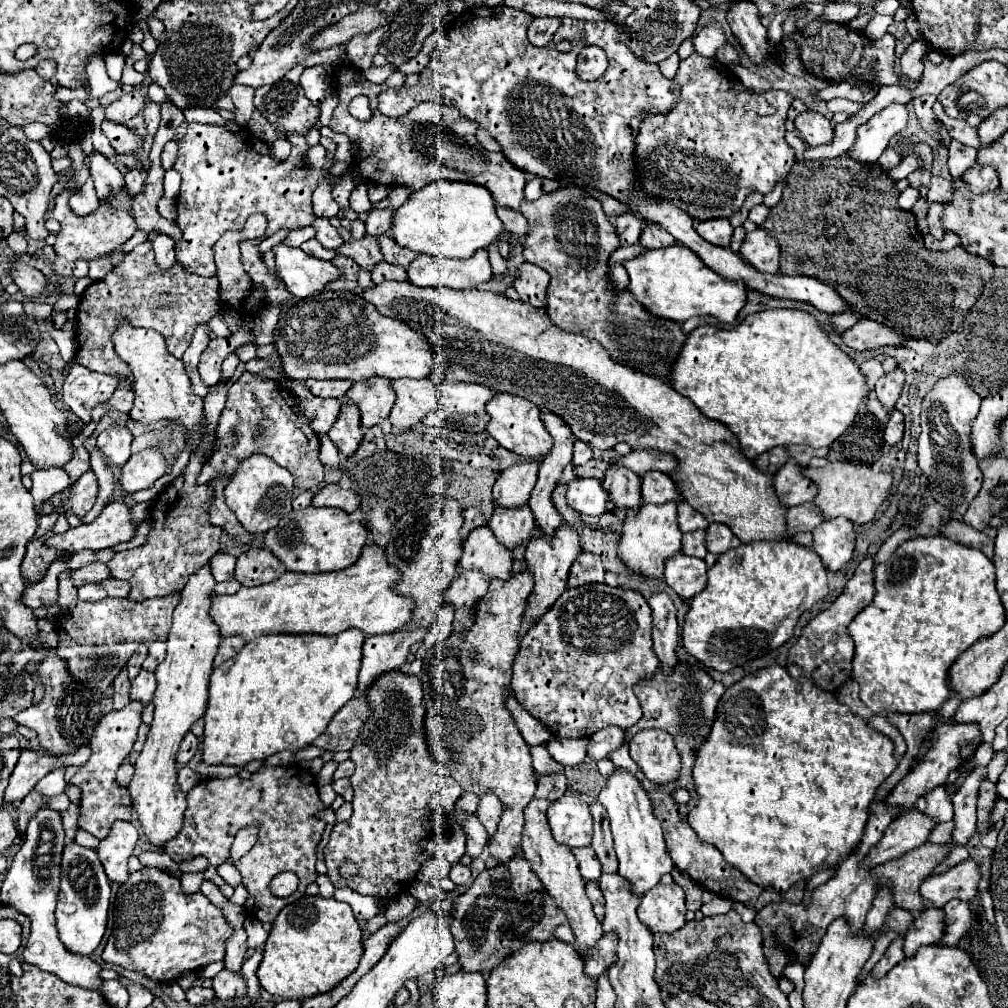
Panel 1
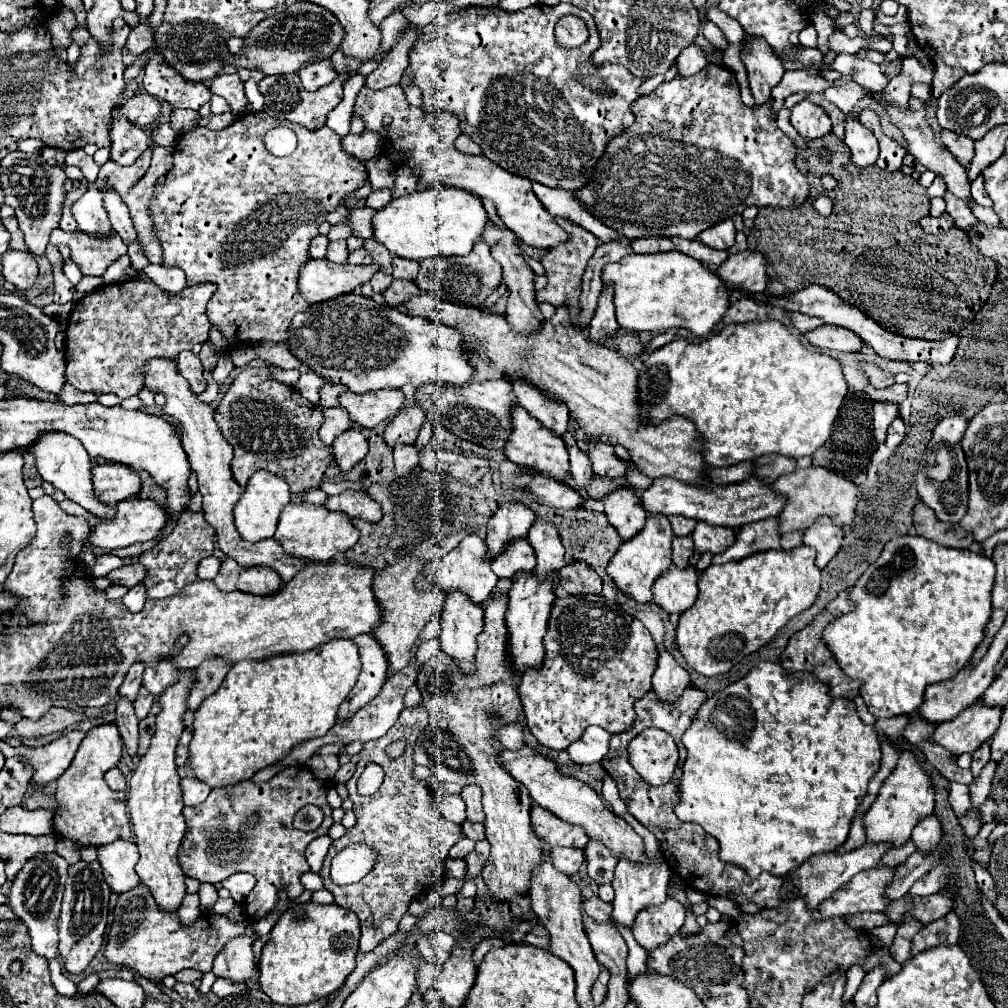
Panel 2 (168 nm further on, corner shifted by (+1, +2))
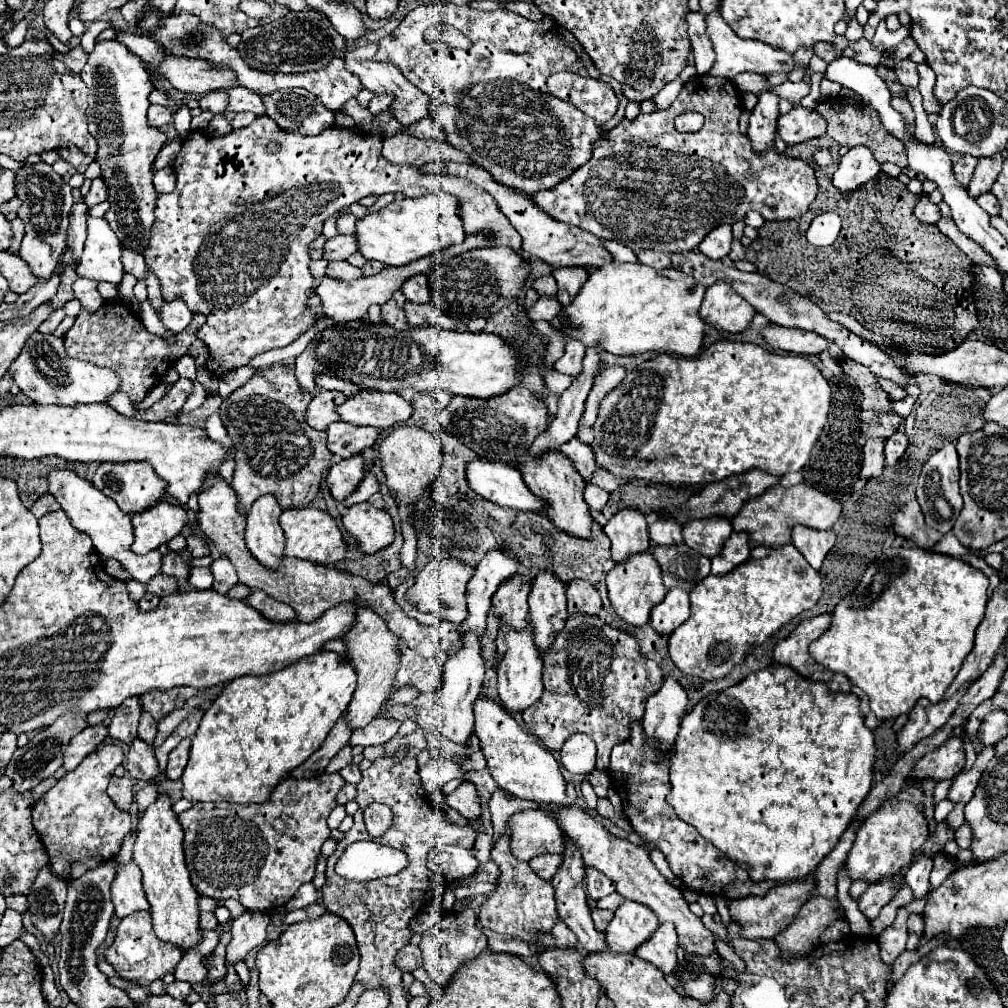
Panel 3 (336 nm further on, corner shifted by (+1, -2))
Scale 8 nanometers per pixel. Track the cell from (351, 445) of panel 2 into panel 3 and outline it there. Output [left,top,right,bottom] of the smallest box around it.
[327,456,363,500]

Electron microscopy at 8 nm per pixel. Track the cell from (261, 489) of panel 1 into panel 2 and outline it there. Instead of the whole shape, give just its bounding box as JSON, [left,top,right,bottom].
[235,472,291,542]

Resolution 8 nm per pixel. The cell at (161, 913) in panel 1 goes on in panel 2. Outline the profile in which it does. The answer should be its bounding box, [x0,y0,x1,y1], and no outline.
[105,884,247,982]

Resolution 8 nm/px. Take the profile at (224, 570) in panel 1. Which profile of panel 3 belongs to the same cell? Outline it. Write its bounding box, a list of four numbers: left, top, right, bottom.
[189,568,213,590]

